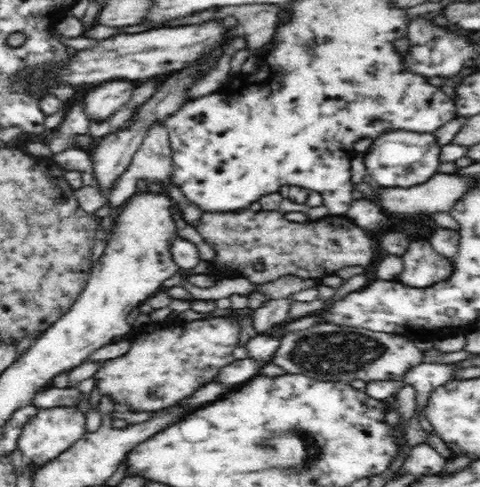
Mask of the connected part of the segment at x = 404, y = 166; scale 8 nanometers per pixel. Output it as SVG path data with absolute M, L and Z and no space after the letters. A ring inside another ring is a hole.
M388 131L379 138L372 141L366 154L363 154L363 162L366 166L367 174L373 179L372 183L380 187L402 187L408 188L416 184L422 184L432 179L438 171L442 160L440 160L441 147L437 143L434 133L410 132L410 131Z

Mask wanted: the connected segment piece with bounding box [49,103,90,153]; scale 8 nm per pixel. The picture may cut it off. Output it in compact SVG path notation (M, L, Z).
M80 103L70 107L62 122L58 125L58 134L52 138L49 144L53 153L62 152L70 148L73 136L76 133L87 133L89 131L90 119L86 117L83 106Z

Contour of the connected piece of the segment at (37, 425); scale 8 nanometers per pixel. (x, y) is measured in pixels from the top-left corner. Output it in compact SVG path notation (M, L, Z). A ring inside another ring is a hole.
M60 405L56 408L40 409L22 428L16 440L16 449L26 457L34 468L41 467L61 452L68 450L86 431L86 416L75 406Z

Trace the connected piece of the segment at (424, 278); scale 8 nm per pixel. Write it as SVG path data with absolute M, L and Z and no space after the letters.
M429 237L413 238L408 252L402 256L403 271L398 280L406 286L426 288L443 282L452 274L452 259L436 252Z

